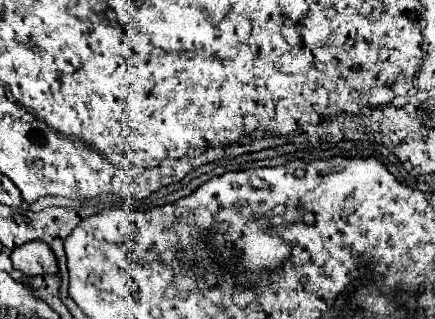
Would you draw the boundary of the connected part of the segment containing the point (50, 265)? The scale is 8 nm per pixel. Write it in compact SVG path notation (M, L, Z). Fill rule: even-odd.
M26 242L10 254L12 264L16 270L24 272L26 276L46 276L46 274L58 274L58 262L54 252L46 242Z

